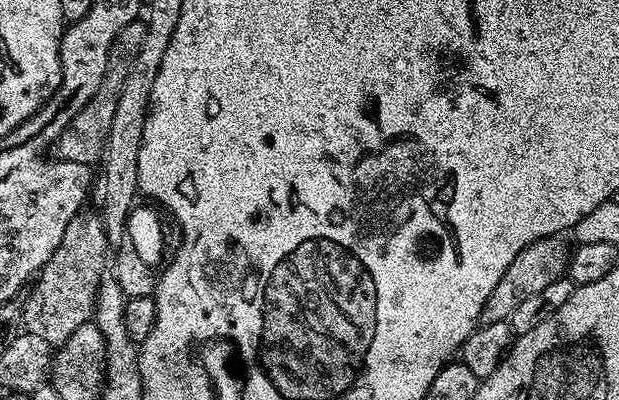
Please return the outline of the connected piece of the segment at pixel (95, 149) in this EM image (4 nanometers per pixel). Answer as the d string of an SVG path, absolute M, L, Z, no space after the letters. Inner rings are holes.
M140 19L133 23L128 23L113 39L113 47L109 47L109 63L105 71L105 79L101 79L101 87L97 91L90 103L83 109L78 110L68 120L62 133L54 138L56 161L72 161L92 167L98 166L103 160L103 153L107 149L109 139L109 127L113 127L113 115L117 111L117 99L121 99L121 87L125 87L125 79L129 76L129 67L133 59L137 59L137 51L141 51L141 43L145 40L147 30L146 20Z

